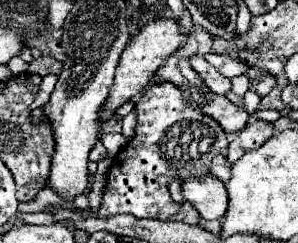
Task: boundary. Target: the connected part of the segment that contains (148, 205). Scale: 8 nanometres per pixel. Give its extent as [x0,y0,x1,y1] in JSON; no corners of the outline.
[97,82,229,224]

